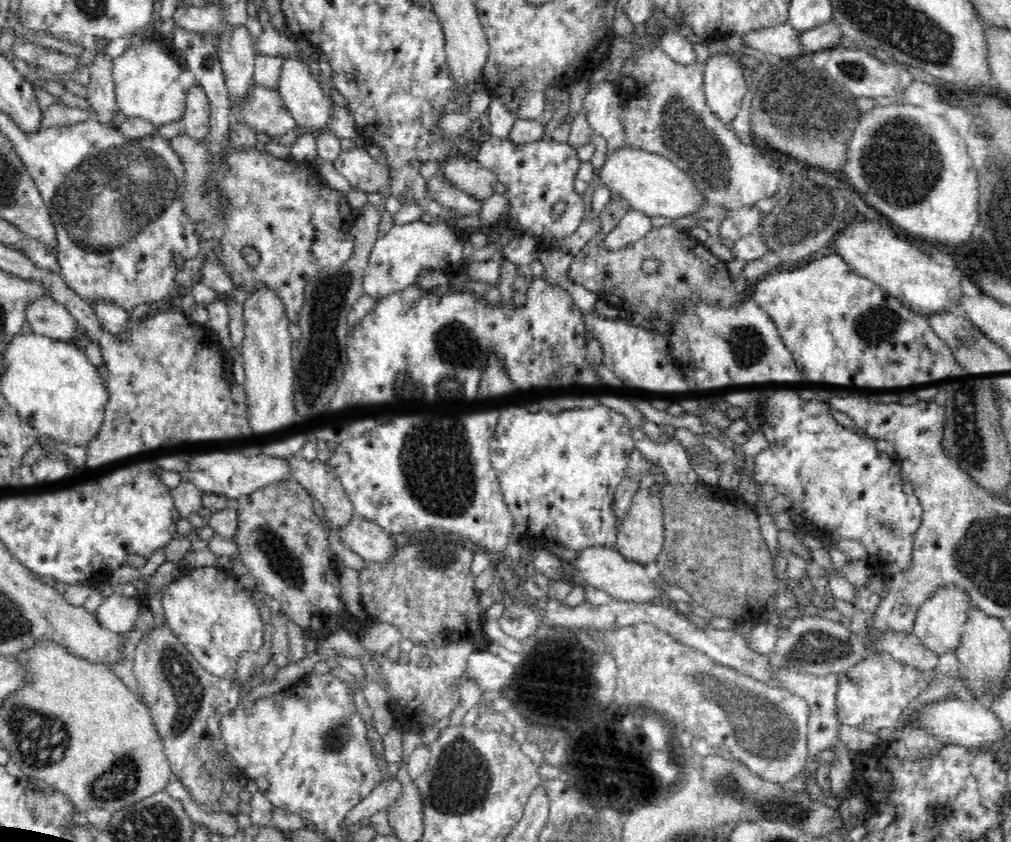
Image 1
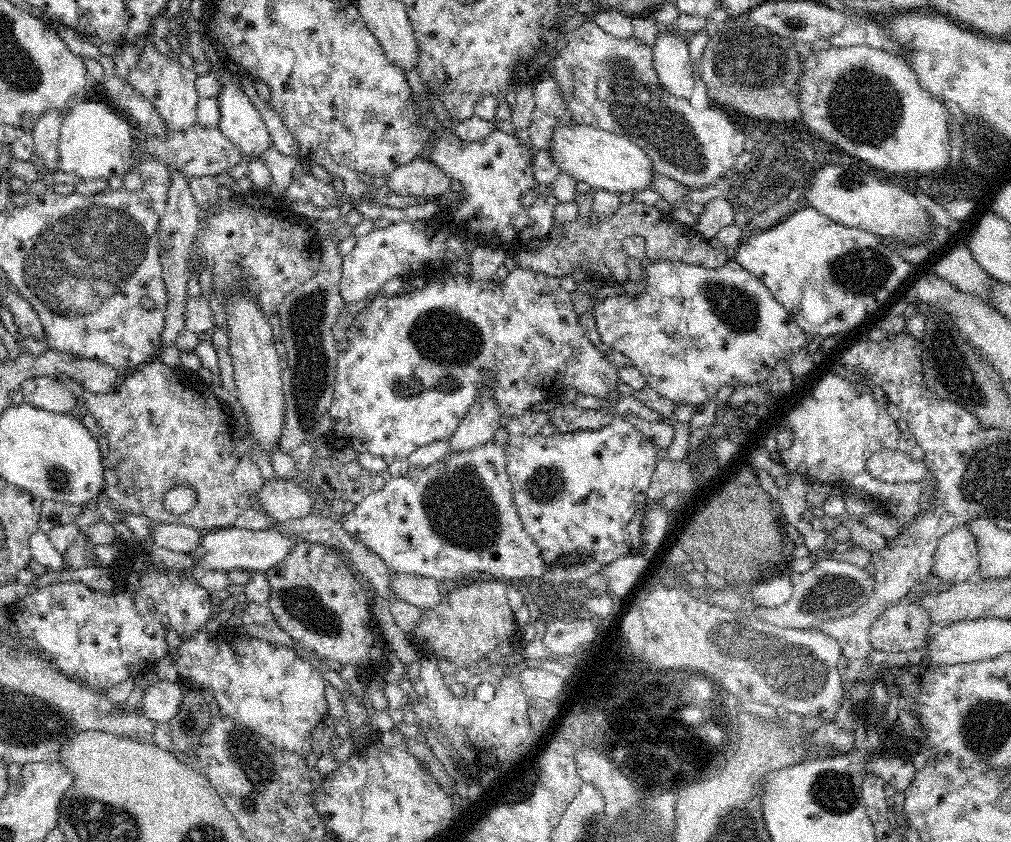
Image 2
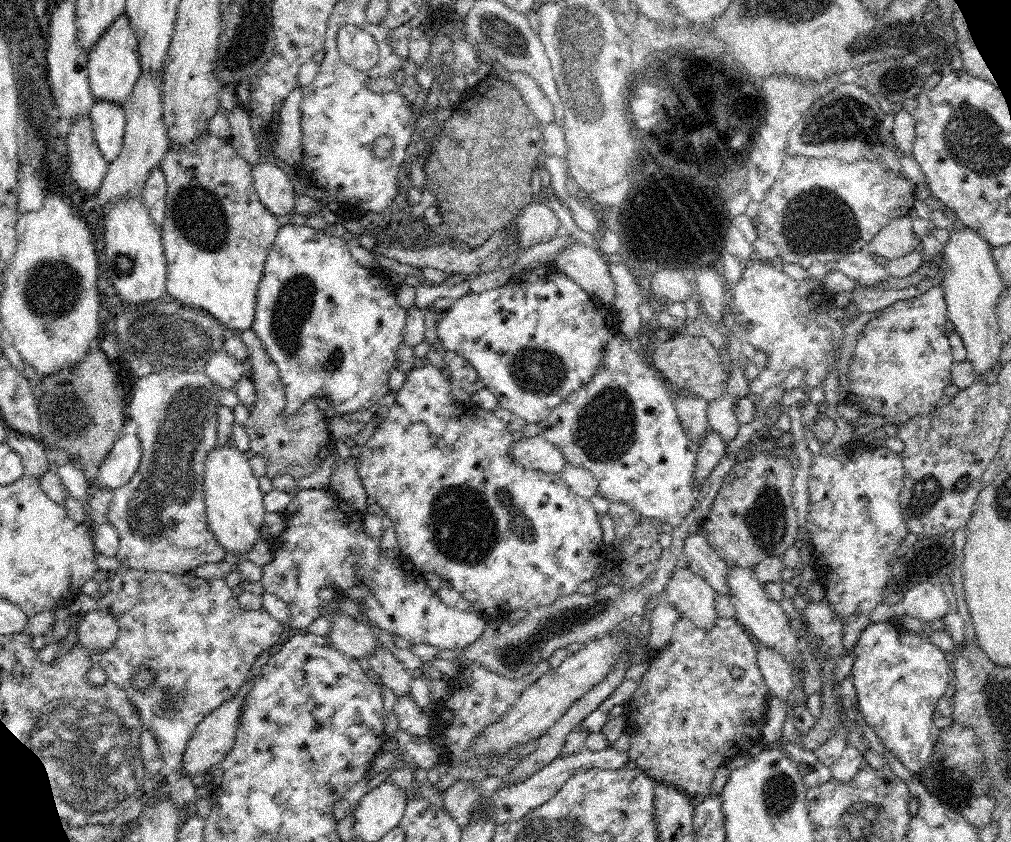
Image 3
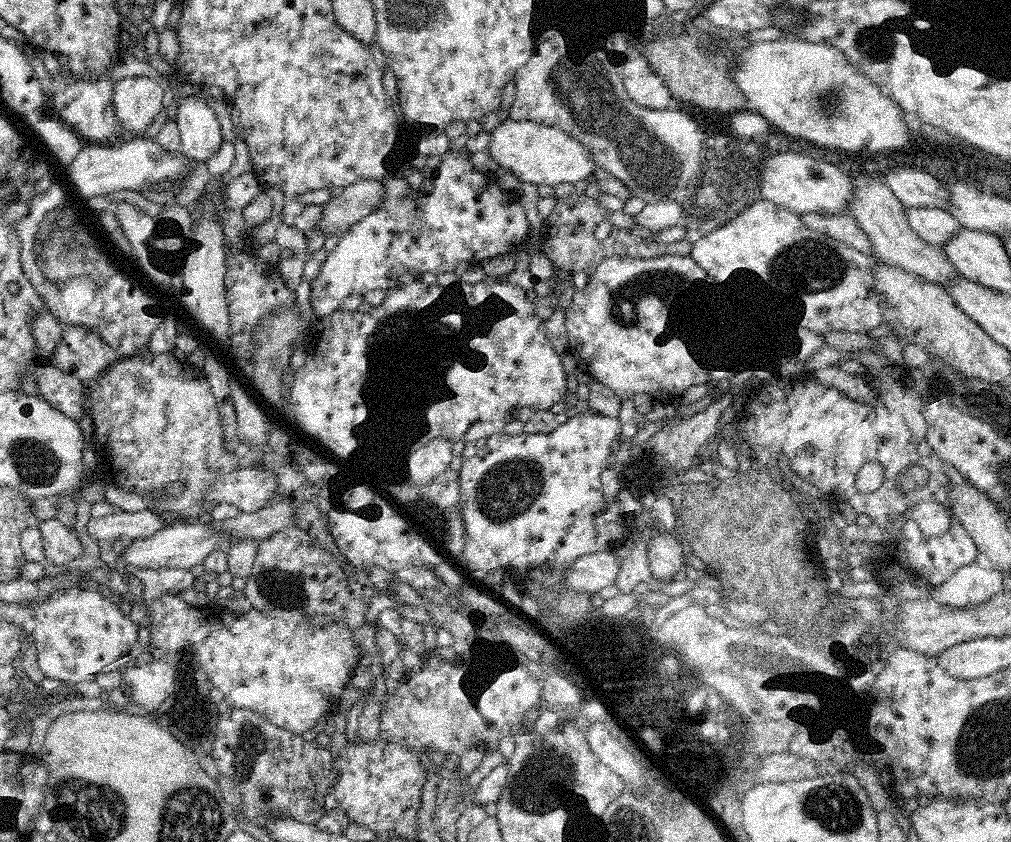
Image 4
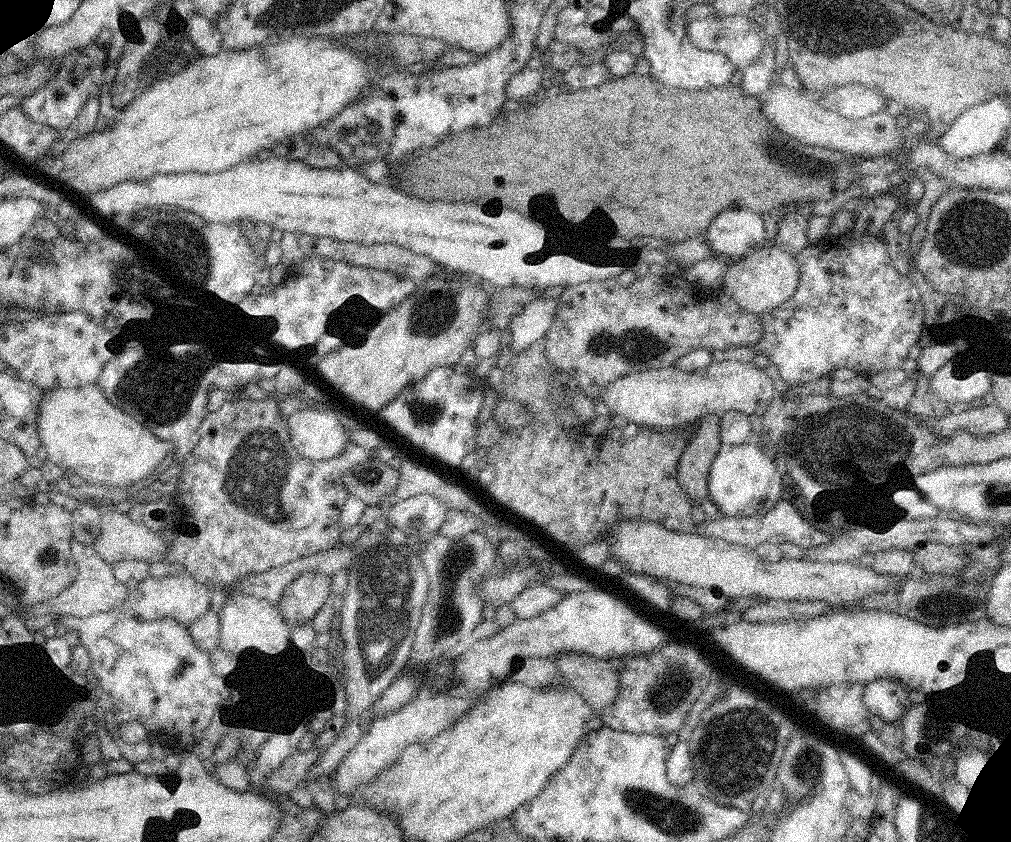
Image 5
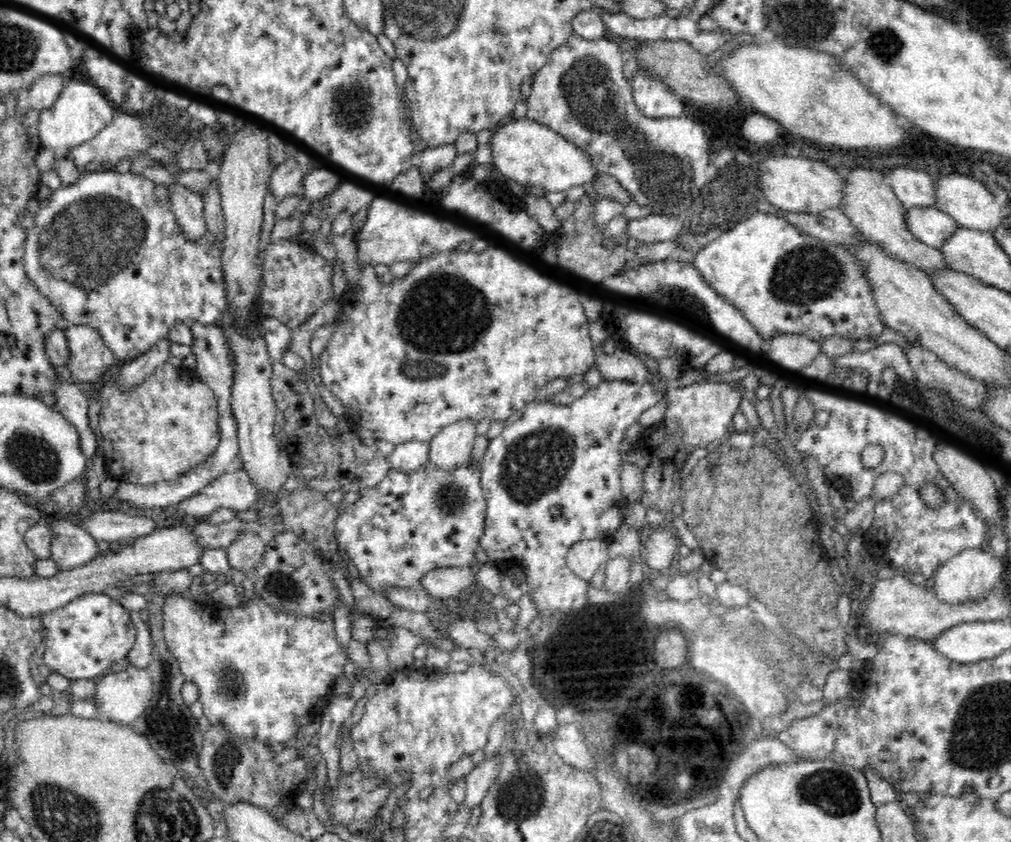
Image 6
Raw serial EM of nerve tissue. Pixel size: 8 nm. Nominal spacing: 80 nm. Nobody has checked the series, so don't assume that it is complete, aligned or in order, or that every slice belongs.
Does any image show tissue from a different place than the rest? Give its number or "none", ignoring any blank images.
5

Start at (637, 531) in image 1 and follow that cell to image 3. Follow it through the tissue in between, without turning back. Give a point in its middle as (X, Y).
(538, 223)

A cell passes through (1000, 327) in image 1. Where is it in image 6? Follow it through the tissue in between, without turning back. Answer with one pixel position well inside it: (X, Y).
(933, 227)

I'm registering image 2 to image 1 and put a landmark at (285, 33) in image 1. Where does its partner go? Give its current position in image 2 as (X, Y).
(226, 71)

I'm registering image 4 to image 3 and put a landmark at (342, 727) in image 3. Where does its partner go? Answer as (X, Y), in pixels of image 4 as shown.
(299, 140)

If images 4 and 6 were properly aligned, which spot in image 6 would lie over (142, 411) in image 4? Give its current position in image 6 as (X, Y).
(144, 413)

